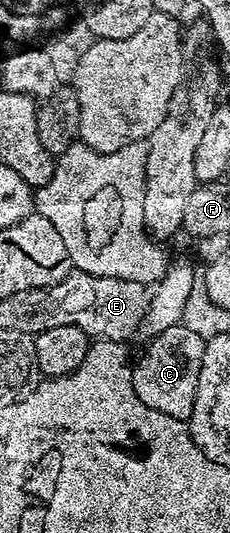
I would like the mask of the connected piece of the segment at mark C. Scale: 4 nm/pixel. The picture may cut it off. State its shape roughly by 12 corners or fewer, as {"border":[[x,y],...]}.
{"border":[[181,324],[131,366],[137,400],[186,422],[205,340]]}

